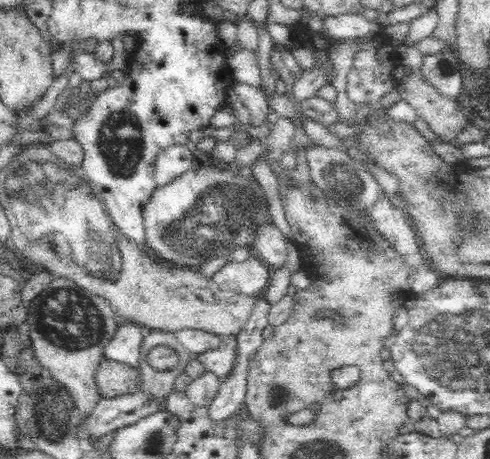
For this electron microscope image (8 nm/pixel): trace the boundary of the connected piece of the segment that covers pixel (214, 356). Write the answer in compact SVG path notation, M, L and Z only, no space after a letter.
M224 337L219 348L199 353L199 360L206 370L216 373L220 379L228 378L237 363L238 339Z

